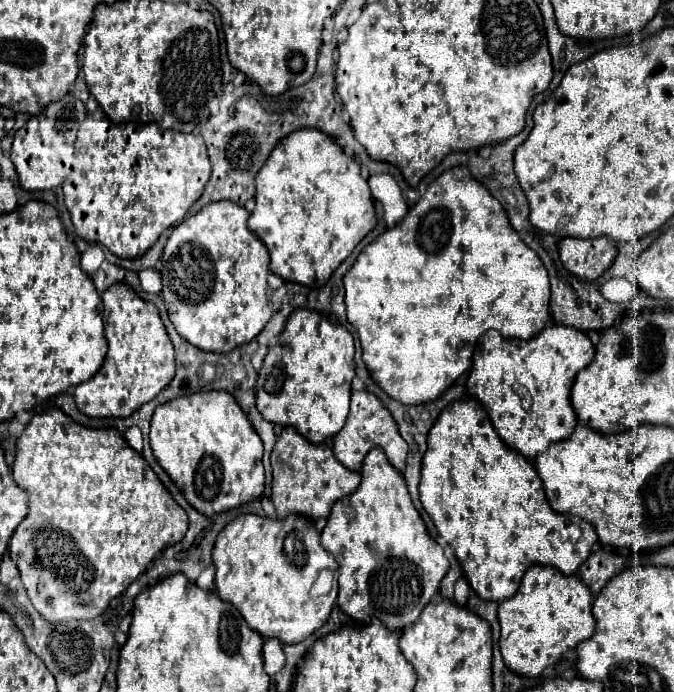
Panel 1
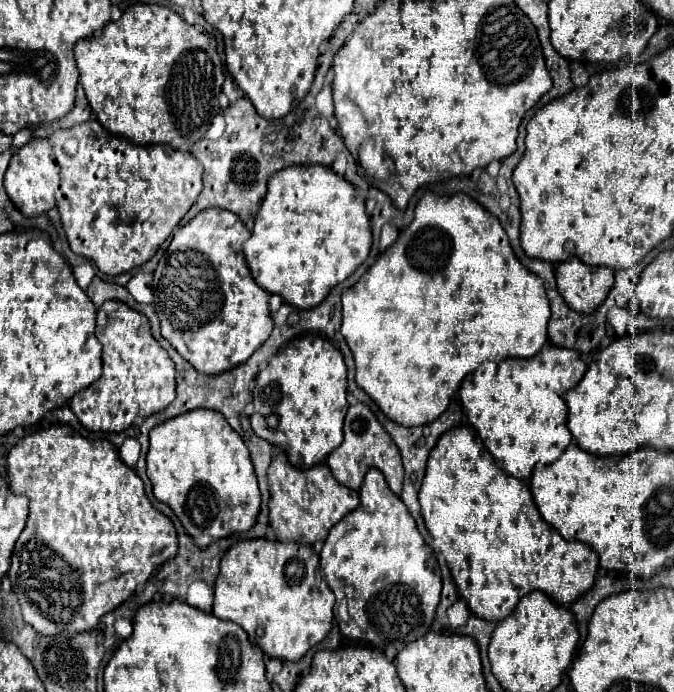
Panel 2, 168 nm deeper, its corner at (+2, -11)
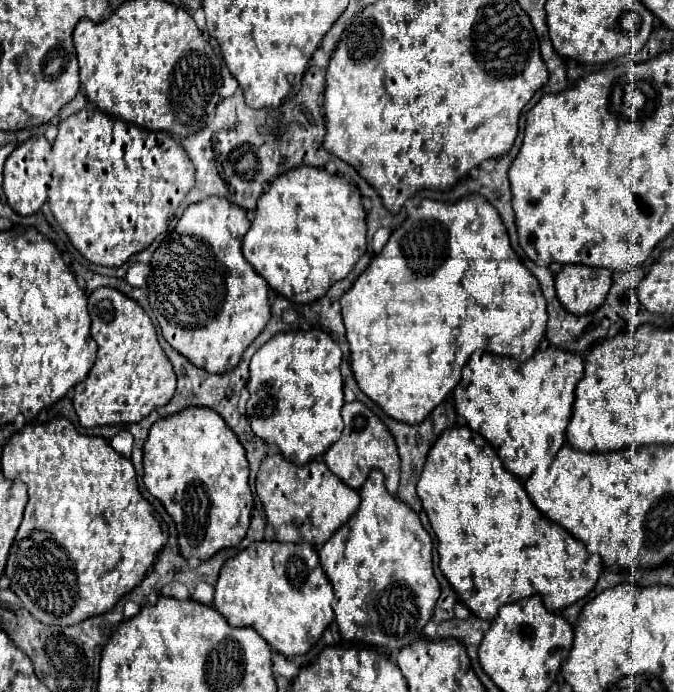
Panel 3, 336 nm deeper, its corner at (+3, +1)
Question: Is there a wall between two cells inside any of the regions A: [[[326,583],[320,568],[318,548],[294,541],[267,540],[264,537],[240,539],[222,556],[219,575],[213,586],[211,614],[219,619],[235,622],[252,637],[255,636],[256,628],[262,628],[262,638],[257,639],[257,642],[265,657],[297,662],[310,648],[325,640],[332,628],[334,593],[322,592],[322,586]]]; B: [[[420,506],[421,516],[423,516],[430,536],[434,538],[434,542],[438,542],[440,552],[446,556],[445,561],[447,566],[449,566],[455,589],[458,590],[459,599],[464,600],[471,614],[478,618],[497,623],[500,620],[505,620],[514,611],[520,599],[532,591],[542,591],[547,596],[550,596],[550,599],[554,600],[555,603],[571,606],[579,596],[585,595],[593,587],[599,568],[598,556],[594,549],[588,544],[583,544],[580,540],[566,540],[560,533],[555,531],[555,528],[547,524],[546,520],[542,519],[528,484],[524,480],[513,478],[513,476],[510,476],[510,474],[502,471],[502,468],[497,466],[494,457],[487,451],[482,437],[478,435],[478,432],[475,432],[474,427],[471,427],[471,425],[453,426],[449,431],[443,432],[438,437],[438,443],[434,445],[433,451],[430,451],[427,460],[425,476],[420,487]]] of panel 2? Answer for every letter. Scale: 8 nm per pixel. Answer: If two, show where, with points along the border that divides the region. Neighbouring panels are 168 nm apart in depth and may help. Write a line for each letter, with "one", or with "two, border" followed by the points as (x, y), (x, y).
A: one
B: one

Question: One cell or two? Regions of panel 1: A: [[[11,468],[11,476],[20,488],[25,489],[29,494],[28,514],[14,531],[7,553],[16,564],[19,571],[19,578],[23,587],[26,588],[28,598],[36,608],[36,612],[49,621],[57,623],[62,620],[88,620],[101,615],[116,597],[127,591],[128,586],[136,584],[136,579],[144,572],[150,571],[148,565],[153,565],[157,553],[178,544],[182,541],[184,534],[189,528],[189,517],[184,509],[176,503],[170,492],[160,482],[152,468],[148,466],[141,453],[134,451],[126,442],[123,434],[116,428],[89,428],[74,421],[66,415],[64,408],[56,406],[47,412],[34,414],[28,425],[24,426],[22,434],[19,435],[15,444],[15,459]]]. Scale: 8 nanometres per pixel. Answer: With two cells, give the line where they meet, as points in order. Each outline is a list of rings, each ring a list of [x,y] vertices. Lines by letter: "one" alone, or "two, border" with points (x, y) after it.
A: one

